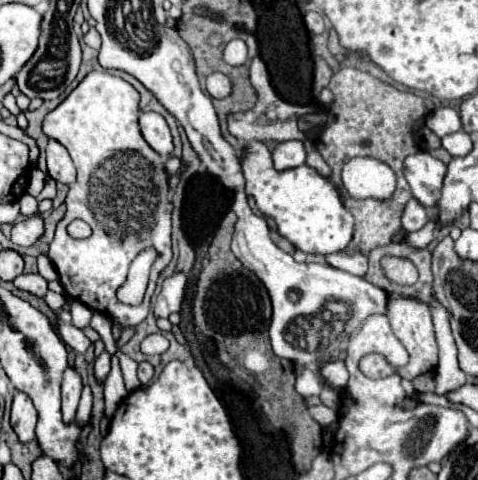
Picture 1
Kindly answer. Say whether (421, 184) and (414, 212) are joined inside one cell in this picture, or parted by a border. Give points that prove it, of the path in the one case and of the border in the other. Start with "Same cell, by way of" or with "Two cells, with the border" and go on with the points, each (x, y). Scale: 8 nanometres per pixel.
Two cells, with the border (413, 199), (418, 200), (418, 202), (420, 202), (420, 204), (422, 204), (424, 208), (427, 208), (429, 211), (433, 212)

